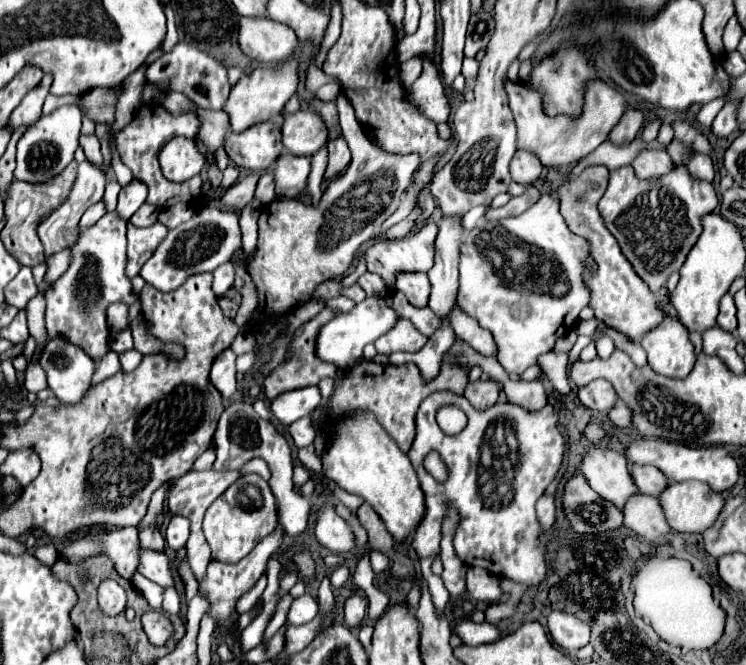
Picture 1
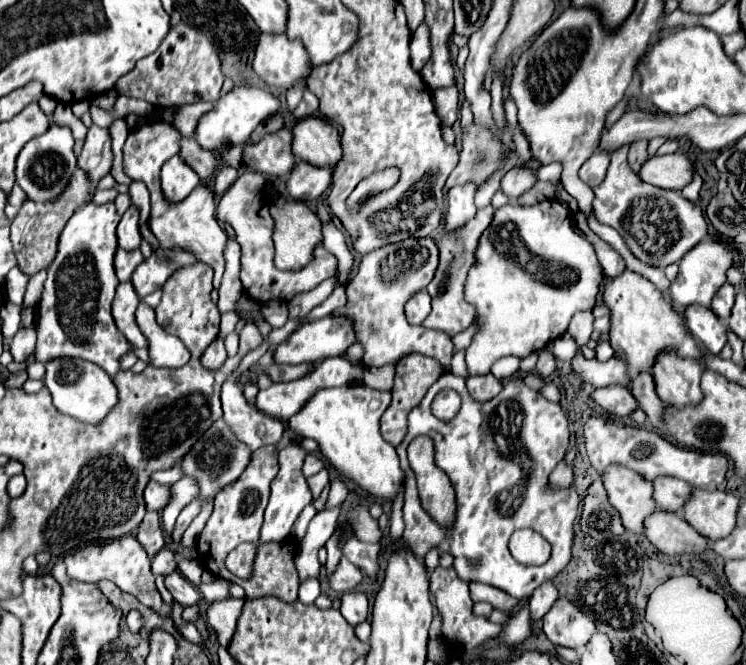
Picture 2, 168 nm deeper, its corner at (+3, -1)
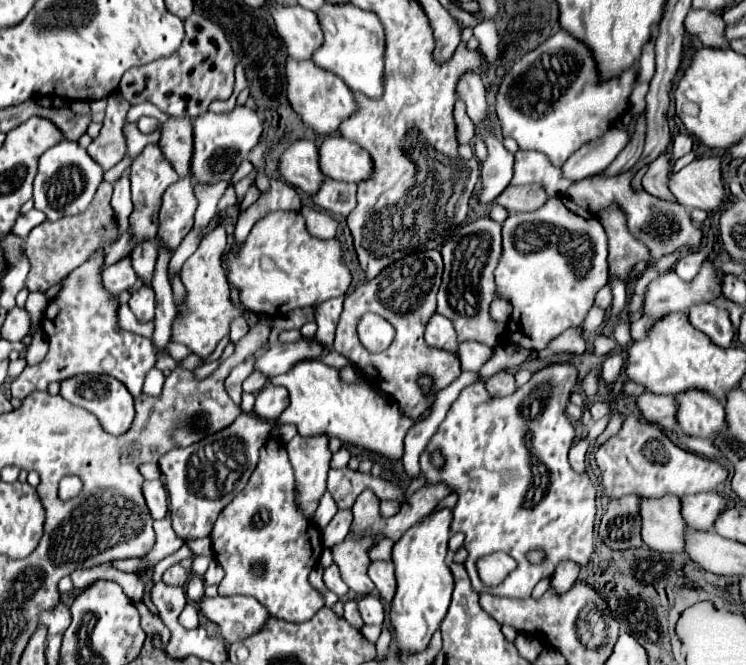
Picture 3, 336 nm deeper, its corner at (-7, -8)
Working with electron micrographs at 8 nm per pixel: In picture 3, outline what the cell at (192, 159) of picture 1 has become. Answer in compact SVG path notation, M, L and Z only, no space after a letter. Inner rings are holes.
M179 179L167 187L163 195L163 205L159 213L159 233L157 239L175 251L183 237L193 227L193 213L197 209L197 197L189 179Z

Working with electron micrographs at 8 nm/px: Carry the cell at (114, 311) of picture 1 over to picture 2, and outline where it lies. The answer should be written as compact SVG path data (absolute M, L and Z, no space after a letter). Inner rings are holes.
M131 282L119 283L112 303L115 324L135 348L147 348L147 338L141 334L141 330L135 324L137 304L139 304L139 296L135 294L133 284Z

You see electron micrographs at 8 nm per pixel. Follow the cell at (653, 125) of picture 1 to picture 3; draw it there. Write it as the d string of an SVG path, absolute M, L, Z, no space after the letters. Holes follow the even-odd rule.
M677 135L673 141L673 157L679 159L685 153L689 153L693 147L693 137L691 135Z

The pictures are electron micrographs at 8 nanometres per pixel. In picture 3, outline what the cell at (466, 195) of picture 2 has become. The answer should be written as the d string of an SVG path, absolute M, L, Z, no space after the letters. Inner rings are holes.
M493 127L483 133L487 145L487 157L481 161L481 191L477 195L479 205L489 205L507 187L513 177L513 155L505 149Z

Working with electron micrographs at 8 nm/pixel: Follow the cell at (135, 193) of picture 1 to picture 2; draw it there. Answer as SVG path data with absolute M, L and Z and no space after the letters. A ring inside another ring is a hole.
M131 206L119 226L117 226L117 244L123 250L137 250L141 246L141 232L139 232L139 210Z

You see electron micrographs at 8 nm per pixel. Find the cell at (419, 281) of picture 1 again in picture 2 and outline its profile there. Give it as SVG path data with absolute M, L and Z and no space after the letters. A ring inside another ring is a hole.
M425 290L417 292L417 296L413 296L405 306L407 320L413 326L421 326L423 320L429 316L429 312L431 312L431 298L429 298L429 294Z

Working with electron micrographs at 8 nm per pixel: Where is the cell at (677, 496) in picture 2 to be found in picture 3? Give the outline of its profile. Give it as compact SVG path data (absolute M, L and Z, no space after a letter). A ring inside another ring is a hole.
M697 493L683 495L683 519L689 529L709 531L713 527L715 517L725 507L725 499L719 493Z

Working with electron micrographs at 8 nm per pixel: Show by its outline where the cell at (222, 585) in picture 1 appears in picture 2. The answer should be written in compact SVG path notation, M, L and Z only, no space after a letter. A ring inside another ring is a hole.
M291 442L287 448L283 448L279 452L281 468L279 468L279 474L275 476L275 480L271 482L271 498L269 498L269 506L265 510L265 522L261 528L261 538L265 538L265 542L269 542L269 540L281 542L283 538L287 538L291 532L291 526L297 520L297 516L301 514L301 510L313 502L313 494L309 490L307 478L301 472L303 460L307 454L309 452L301 446L301 442Z

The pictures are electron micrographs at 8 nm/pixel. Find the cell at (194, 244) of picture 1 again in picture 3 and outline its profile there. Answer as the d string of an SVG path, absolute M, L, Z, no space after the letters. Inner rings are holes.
M141 287L135 291L129 299L131 311L137 315L141 321L149 321L155 317L155 291L153 287Z

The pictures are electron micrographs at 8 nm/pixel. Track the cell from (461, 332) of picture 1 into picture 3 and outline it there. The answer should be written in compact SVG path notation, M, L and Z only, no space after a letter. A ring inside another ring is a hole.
M481 217L461 225L447 239L441 255L445 261L445 273L437 295L437 313L451 319L459 343L479 341L495 347L505 335L505 323L495 323L489 317L489 305L491 299L495 299L497 289L493 283L493 271L501 255L501 223L491 217Z

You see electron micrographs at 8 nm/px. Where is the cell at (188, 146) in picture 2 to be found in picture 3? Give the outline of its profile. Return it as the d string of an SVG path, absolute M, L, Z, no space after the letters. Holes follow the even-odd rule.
M171 117L161 125L159 147L179 177L191 177L193 125L189 117ZM189 135L189 137L187 137Z

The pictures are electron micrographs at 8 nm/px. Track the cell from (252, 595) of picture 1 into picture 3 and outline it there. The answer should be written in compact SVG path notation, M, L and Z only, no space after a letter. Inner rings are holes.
M243 595L203 597L197 605L209 621L221 627L223 641L229 645L257 633L269 617L267 609L257 599Z

